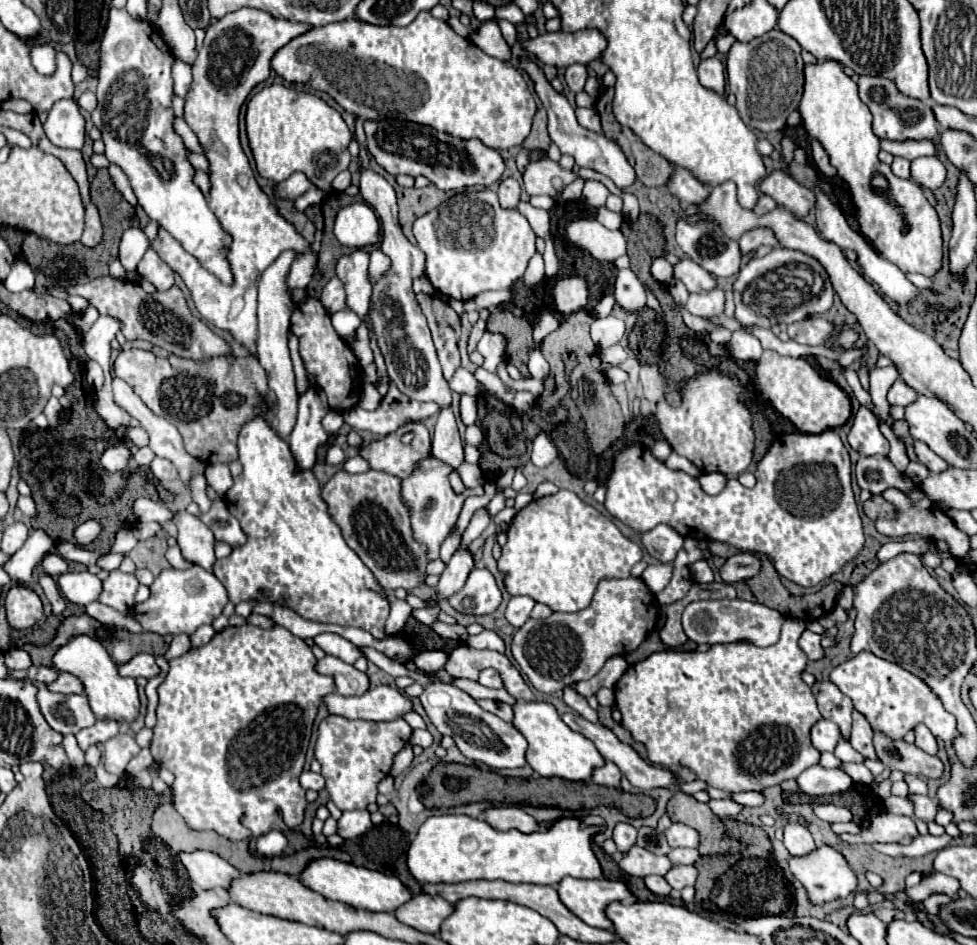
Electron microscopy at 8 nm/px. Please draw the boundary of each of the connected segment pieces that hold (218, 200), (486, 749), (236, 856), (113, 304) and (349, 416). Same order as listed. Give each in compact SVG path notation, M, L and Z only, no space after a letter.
M239 9L209 25L205 43L191 65L193 81L185 97L185 121L197 135L209 161L211 191L207 201L215 217L219 217L223 231L231 237L227 261L231 265L233 283L223 285L217 281L217 277L213 277L213 273L209 273L197 257L189 255L181 243L161 227L151 243L159 257L181 275L191 291L197 311L211 325L229 331L233 339L237 339L251 355L257 355L255 309L259 277L283 251L291 249L301 255L311 249L311 243L279 213L277 203L261 191L239 141L239 113L253 87L271 75L271 59L277 49L285 47L291 39L303 35L311 27L313 25L275 19L259 9Z
M431 683L423 689L419 699L421 699L429 719L433 721L433 725L443 735L451 735L455 739L459 751L467 759L471 759L475 763L483 763L491 769L517 769L517 767L527 765L525 737L513 725L509 725L503 719L499 719L497 715L481 709L475 703L475 699L469 697L465 691L461 691L453 685L445 685L445 683Z
M163 803L155 815L153 815L153 825L151 831L155 837L159 837L163 843L167 843L175 853L191 853L197 849L209 849L213 853L217 853L219 857L223 857L225 861L229 861L235 869L239 869L241 873L257 873L257 871L281 871L281 867L273 867L273 859L259 859L259 857L251 857L251 855L243 855L243 841L229 841L213 831L193 831L185 825L183 817L173 809L171 803Z
M105 275L105 277L93 279L85 285L73 285L73 287L59 287L57 285L55 289L65 291L69 295L77 293L83 299L87 299L101 315L117 317L121 321L121 331L125 333L125 337L129 341L131 339L145 339L145 341L149 341L173 355L193 359L193 361L201 361L201 359L229 353L227 343L221 337L217 337L203 321L193 317L179 287L171 287L169 291L163 291L163 293L155 291L153 295L147 295L139 283L131 283L125 279L113 279L113 277Z
M393 381L389 383L389 393L383 397L377 411L365 411L359 405L345 411L345 423L355 431L369 431L371 437L385 437L395 429L411 421L423 421L439 411L437 403L419 403L405 397Z

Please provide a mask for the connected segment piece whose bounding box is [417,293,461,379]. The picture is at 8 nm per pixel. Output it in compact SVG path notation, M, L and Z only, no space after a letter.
M417 295L421 309L429 321L429 329L443 365L443 375L447 379L453 377L455 369L459 367L459 333L461 333L461 321L459 315L441 299L431 295Z

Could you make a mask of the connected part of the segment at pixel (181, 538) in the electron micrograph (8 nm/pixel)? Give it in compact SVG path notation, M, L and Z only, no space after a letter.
M185 509L175 513L175 523L179 529L177 543L187 561L201 565L203 569L213 569L215 553L213 553L213 531L199 519L199 515L191 515Z

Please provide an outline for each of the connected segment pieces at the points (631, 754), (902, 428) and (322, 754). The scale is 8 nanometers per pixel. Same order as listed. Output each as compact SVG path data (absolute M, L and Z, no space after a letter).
M565 713L561 719L563 719L573 731L577 731L577 733L585 735L587 739L591 739L591 741L595 743L597 751L599 751L607 761L615 763L615 765L621 769L621 773L631 781L631 785L635 785L635 787L639 787L639 789L653 789L653 787L669 787L671 783L677 781L671 771L667 771L667 769L657 769L657 767L653 767L653 765L647 765L647 763L637 755L637 751L635 751L633 747L621 743L621 741L617 739L617 735L615 735L611 729L605 729L601 723L591 723L591 721L583 719L583 717L577 715L577 713Z
M895 421L895 423L893 423L893 429L895 429L895 433L897 433L897 435L901 435L901 437L903 437L905 445L907 445L907 449L909 449L911 459L917 459L917 457L913 455L913 447L911 447L913 439L911 439L911 437L909 437L909 433L907 433L907 425L905 425L905 421Z
M329 715L319 725L319 739L315 745L315 759L321 763L321 775L325 777L325 789L331 795L331 801L341 811L353 811L353 809L365 809L369 803L375 803L377 797L377 783L389 775L393 757L407 745L413 729L405 719L395 719L389 723L373 723L373 721L361 721L361 719L345 719L339 715Z

